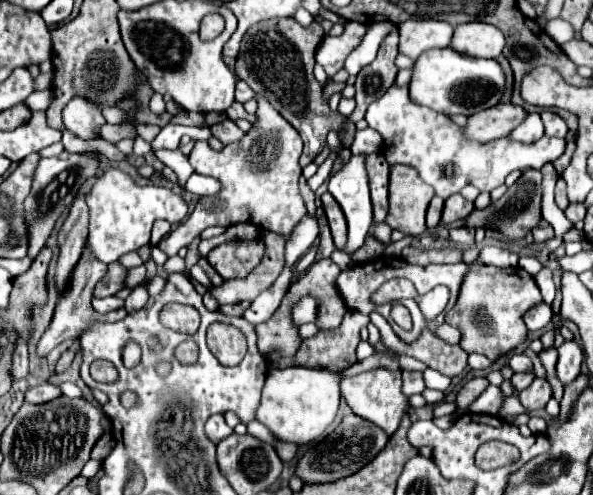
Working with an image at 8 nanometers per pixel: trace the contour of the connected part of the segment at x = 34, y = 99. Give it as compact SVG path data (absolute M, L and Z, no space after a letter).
M52 90L39 91L39 95L32 94L26 99L26 105L32 111L40 111L40 109L48 109L48 105L52 103Z

